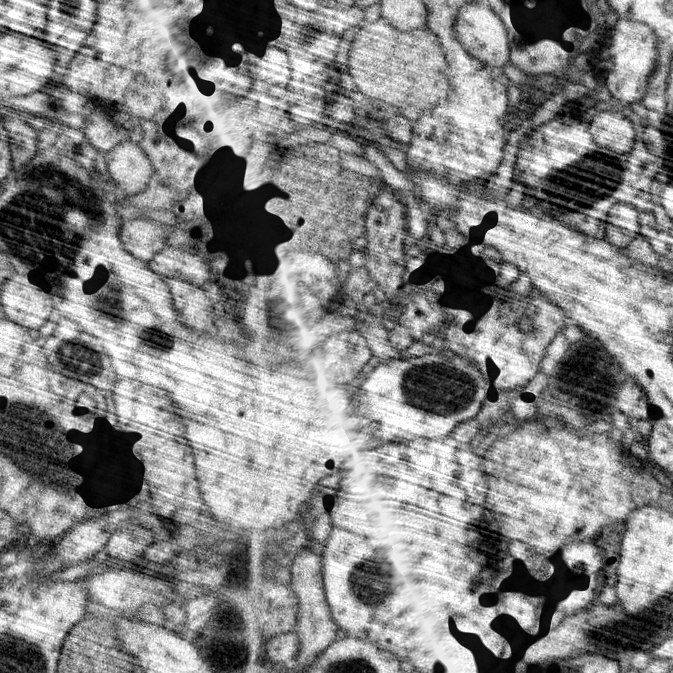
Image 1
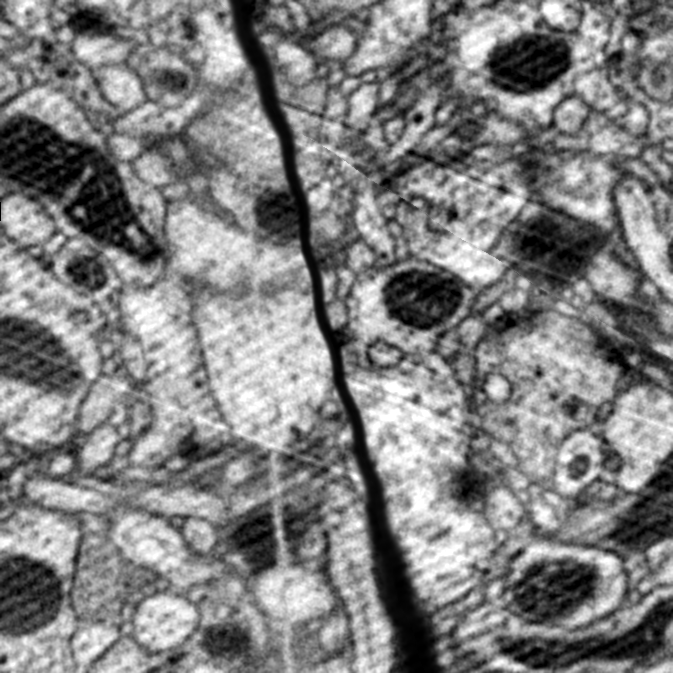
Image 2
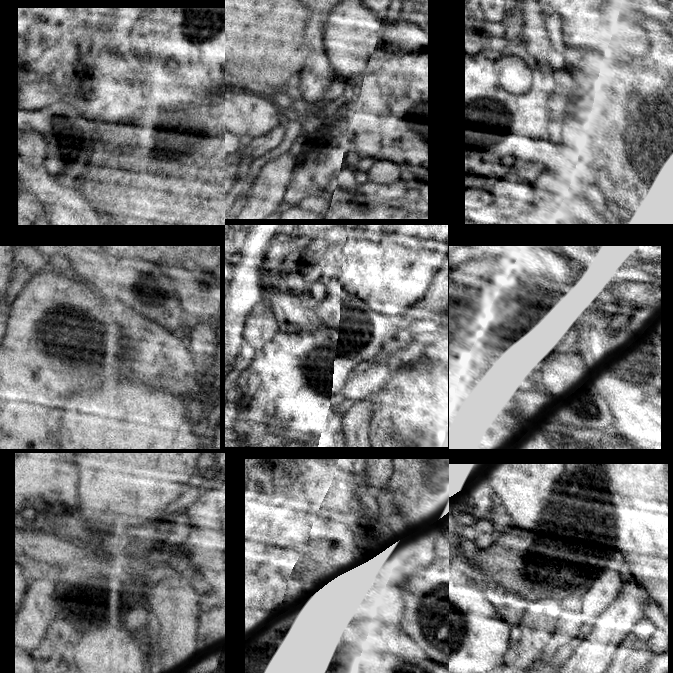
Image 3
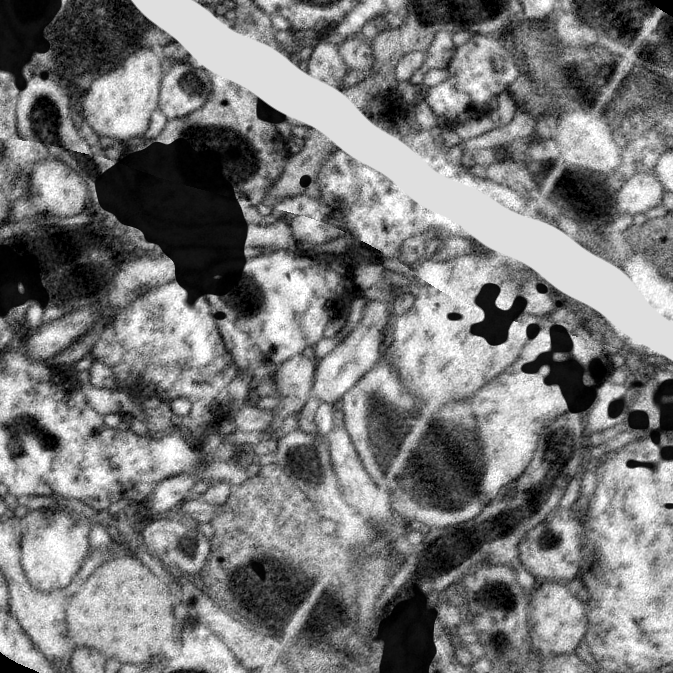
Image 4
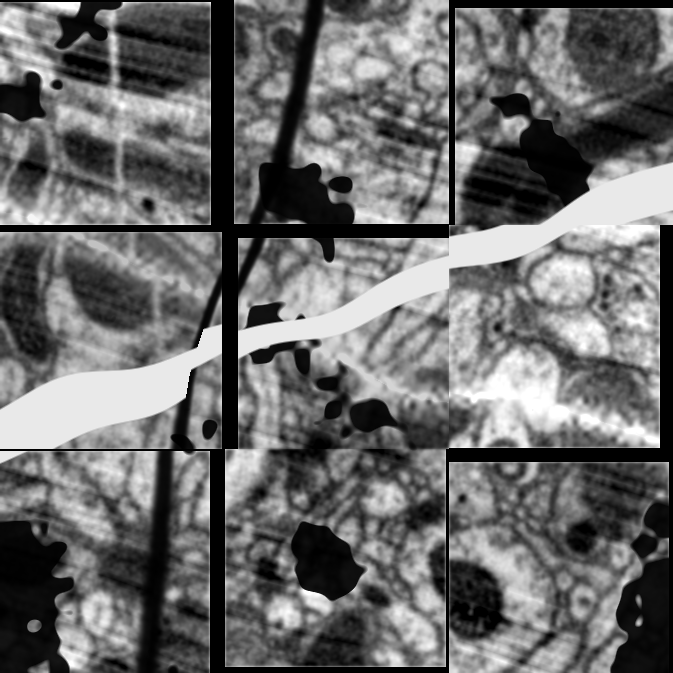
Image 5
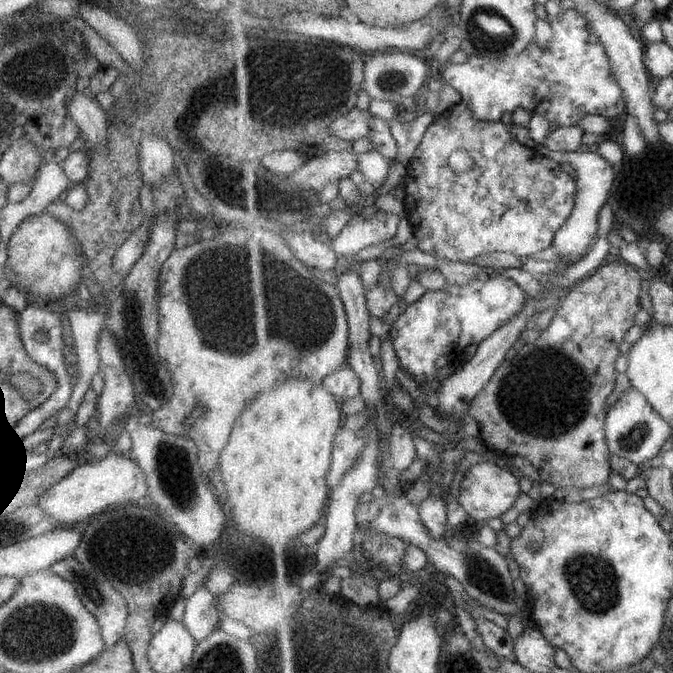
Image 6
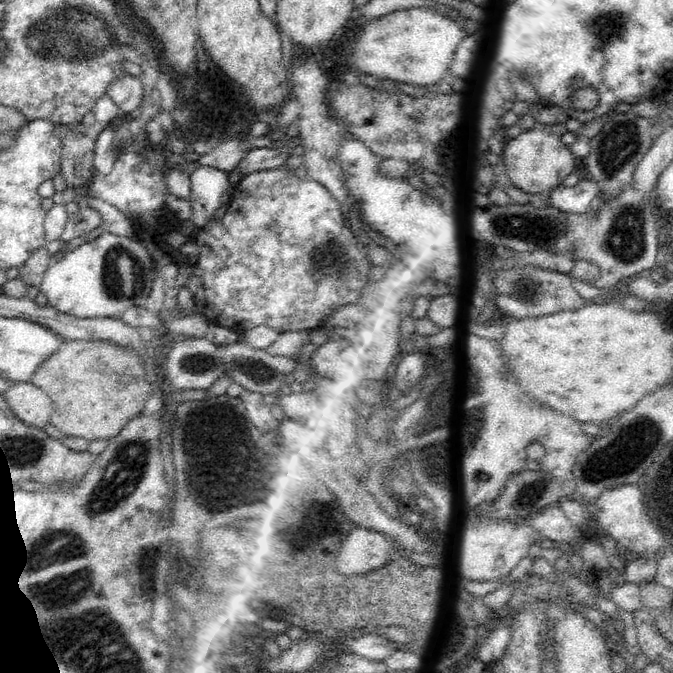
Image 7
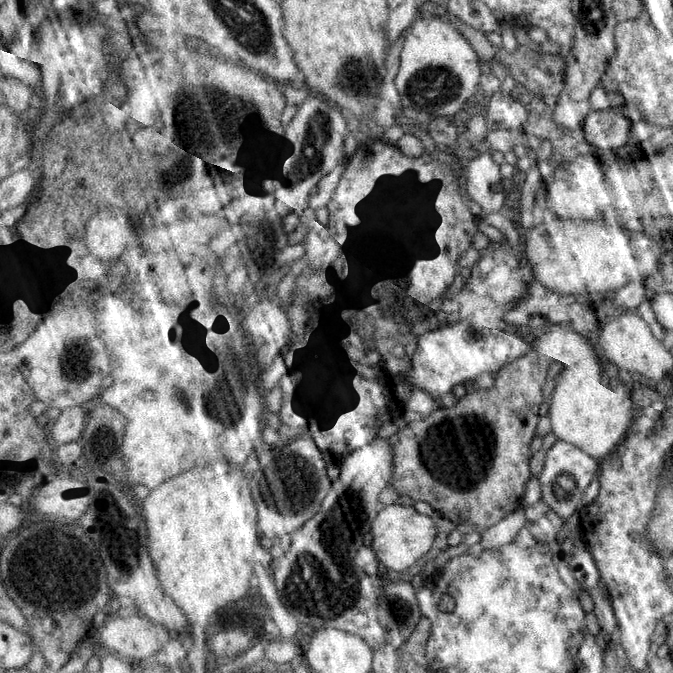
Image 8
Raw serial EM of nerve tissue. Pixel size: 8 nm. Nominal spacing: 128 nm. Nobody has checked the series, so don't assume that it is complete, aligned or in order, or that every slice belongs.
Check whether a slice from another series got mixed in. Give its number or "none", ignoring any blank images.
none

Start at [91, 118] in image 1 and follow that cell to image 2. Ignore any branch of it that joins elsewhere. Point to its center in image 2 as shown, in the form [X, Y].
[96, 51]

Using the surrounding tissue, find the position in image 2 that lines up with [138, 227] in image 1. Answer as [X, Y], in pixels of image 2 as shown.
[127, 136]

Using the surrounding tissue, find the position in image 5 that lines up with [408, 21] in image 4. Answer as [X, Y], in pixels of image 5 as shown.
[362, 589]

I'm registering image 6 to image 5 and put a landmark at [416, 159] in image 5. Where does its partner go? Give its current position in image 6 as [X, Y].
[549, 181]

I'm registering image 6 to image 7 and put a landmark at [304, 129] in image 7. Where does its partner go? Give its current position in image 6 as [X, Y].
[599, 244]

